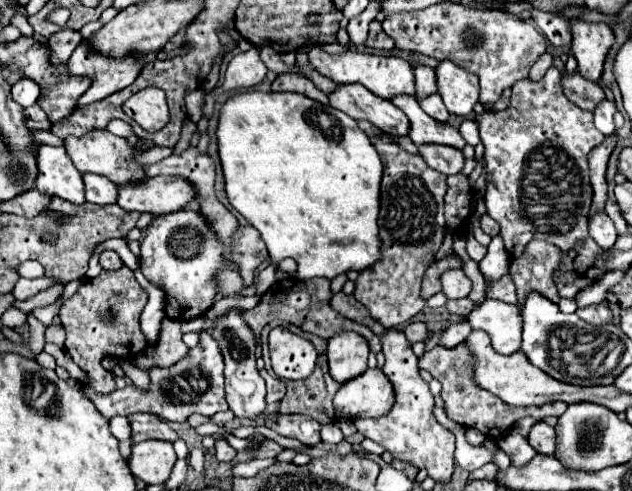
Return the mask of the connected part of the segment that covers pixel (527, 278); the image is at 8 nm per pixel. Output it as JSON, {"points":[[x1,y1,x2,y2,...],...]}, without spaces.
{"points":[[531,240,521,258,511,262,511,276,517,286,517,298,525,298,529,290,551,298,559,304,559,294,553,282,553,272,559,262,565,258,565,252,555,248,545,240]]}

